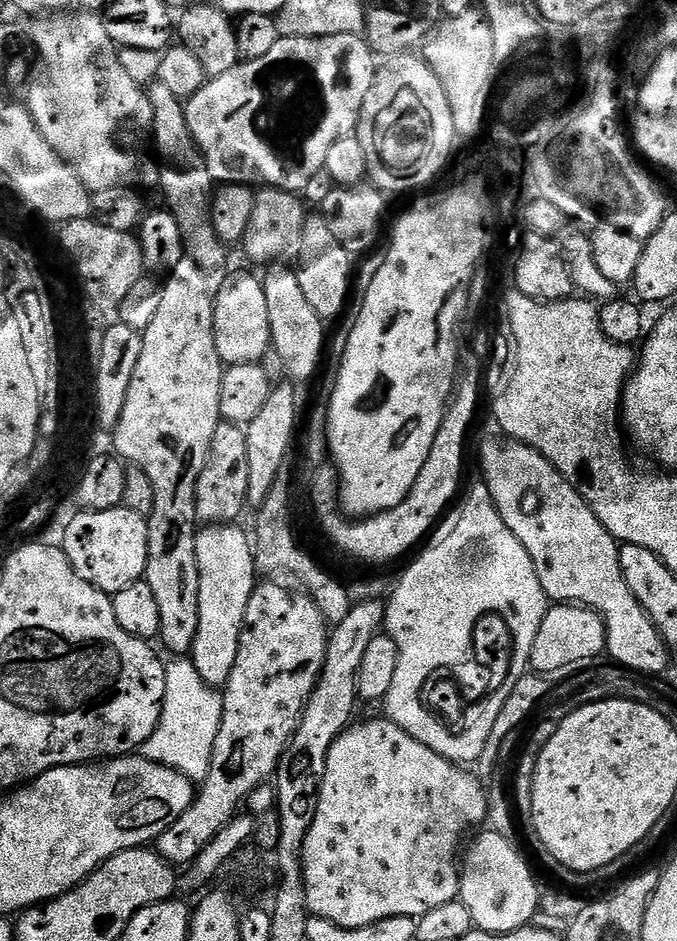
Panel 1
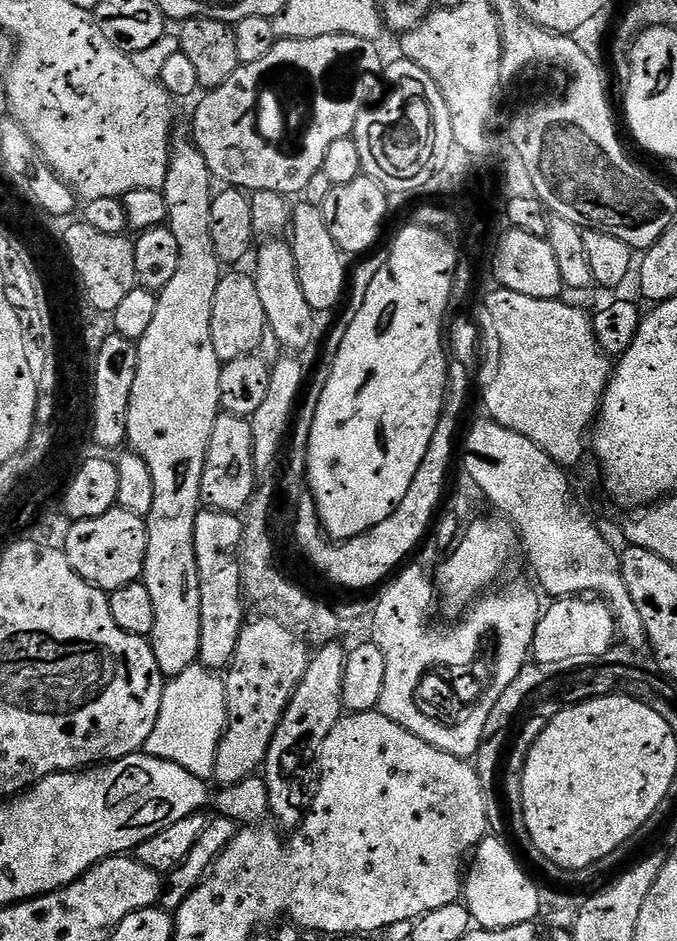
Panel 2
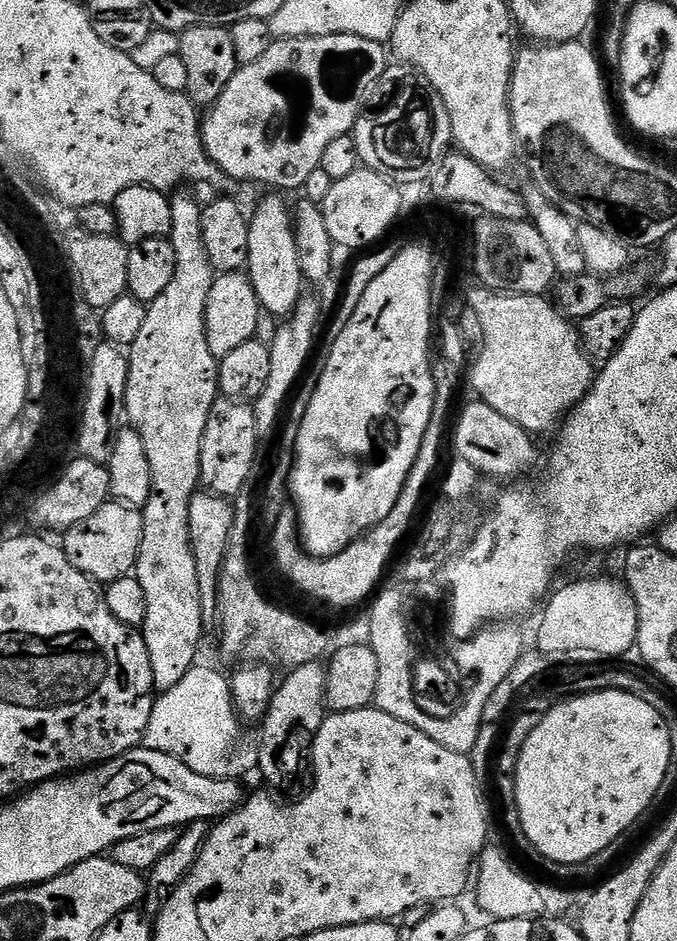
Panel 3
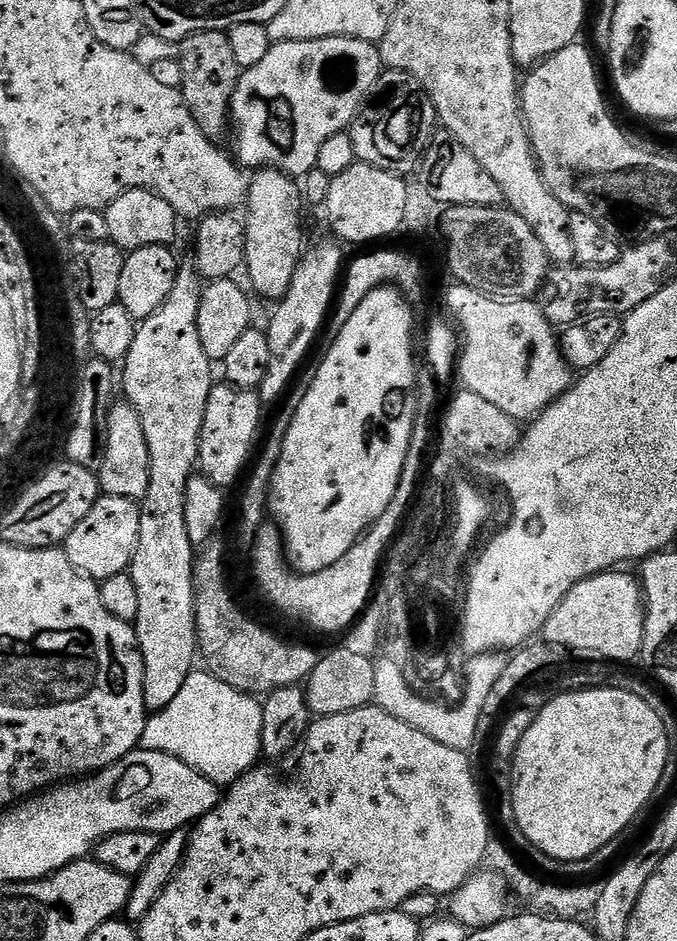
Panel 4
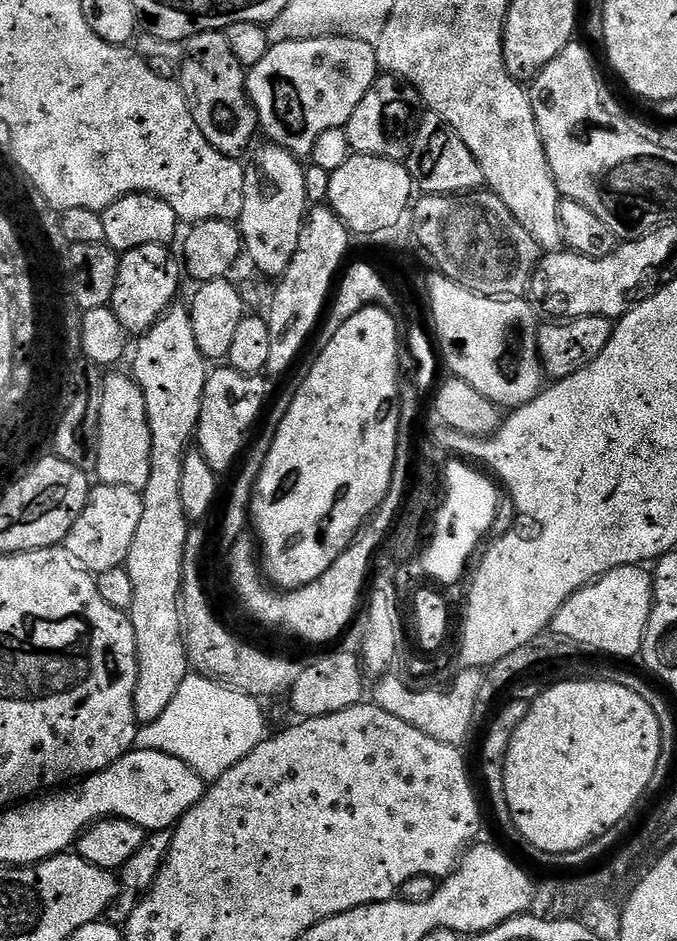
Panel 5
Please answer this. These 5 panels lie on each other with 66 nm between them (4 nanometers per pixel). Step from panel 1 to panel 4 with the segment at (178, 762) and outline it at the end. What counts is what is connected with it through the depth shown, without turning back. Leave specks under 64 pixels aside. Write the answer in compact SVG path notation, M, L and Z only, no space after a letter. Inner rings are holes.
M196 670L186 678L170 706L149 715L140 748L170 754L217 786L227 786L243 772L257 767L256 759L261 759L263 709L263 703L255 695L226 686L226 682L207 670Z

